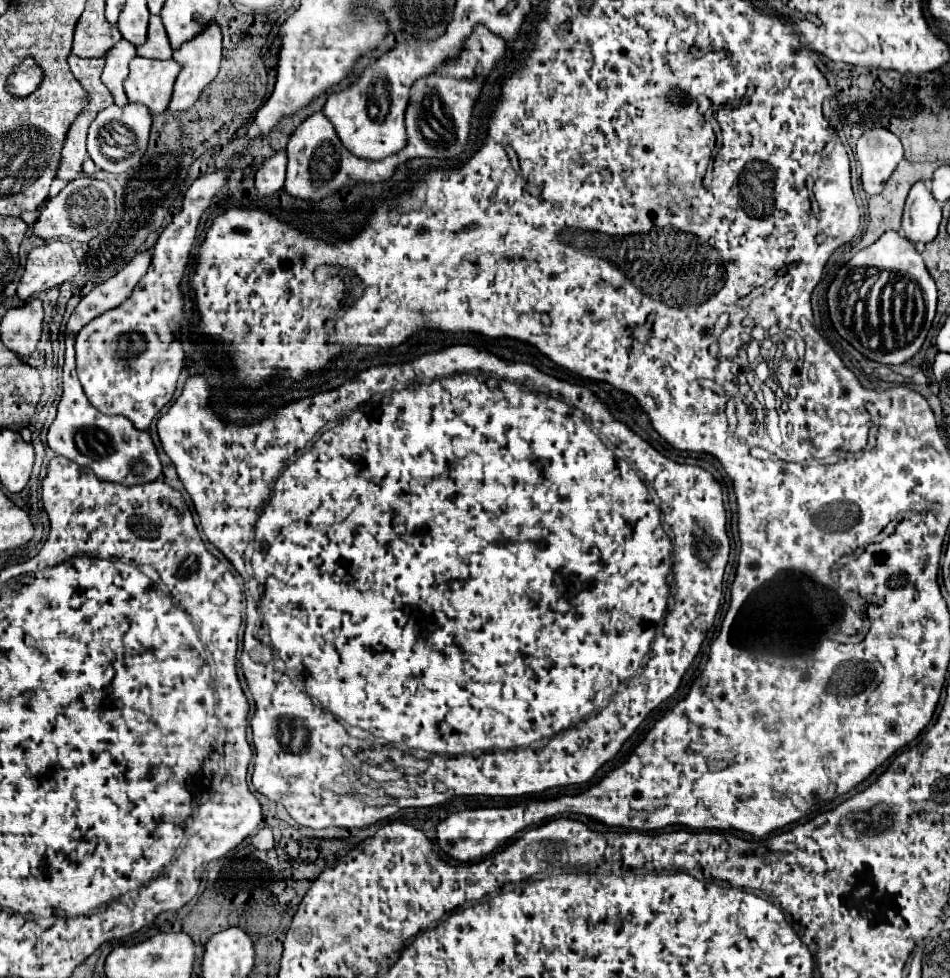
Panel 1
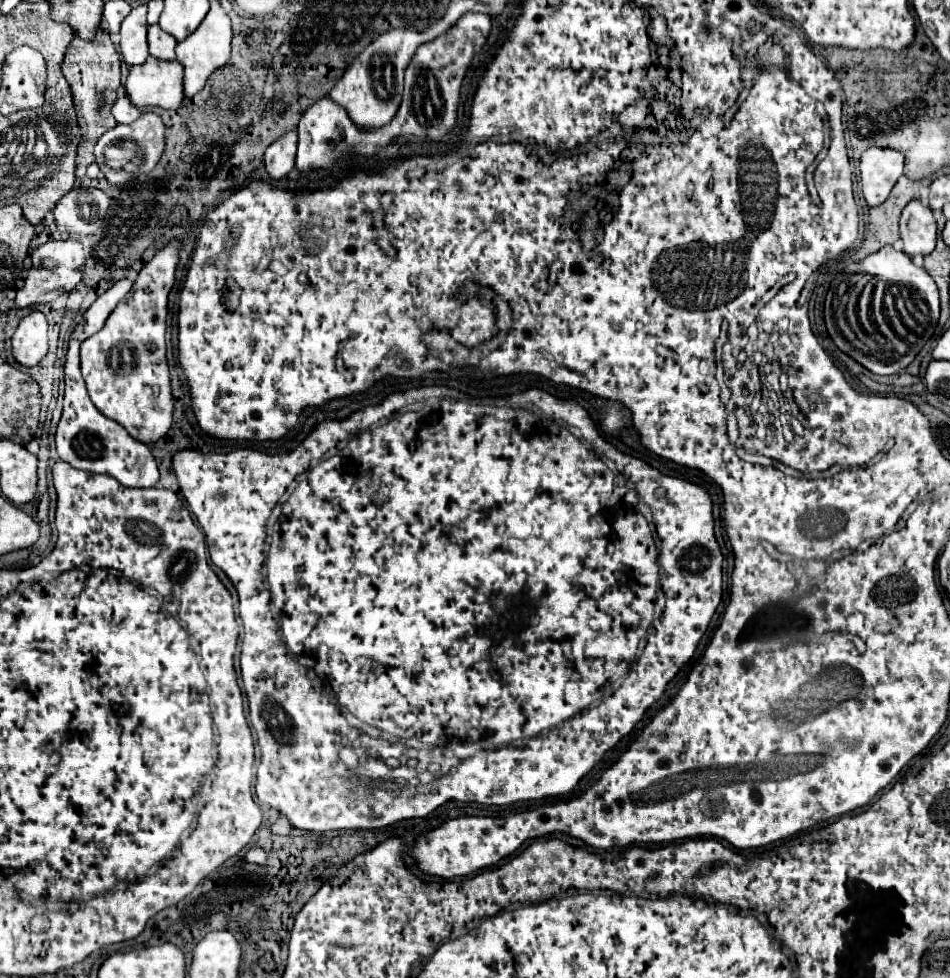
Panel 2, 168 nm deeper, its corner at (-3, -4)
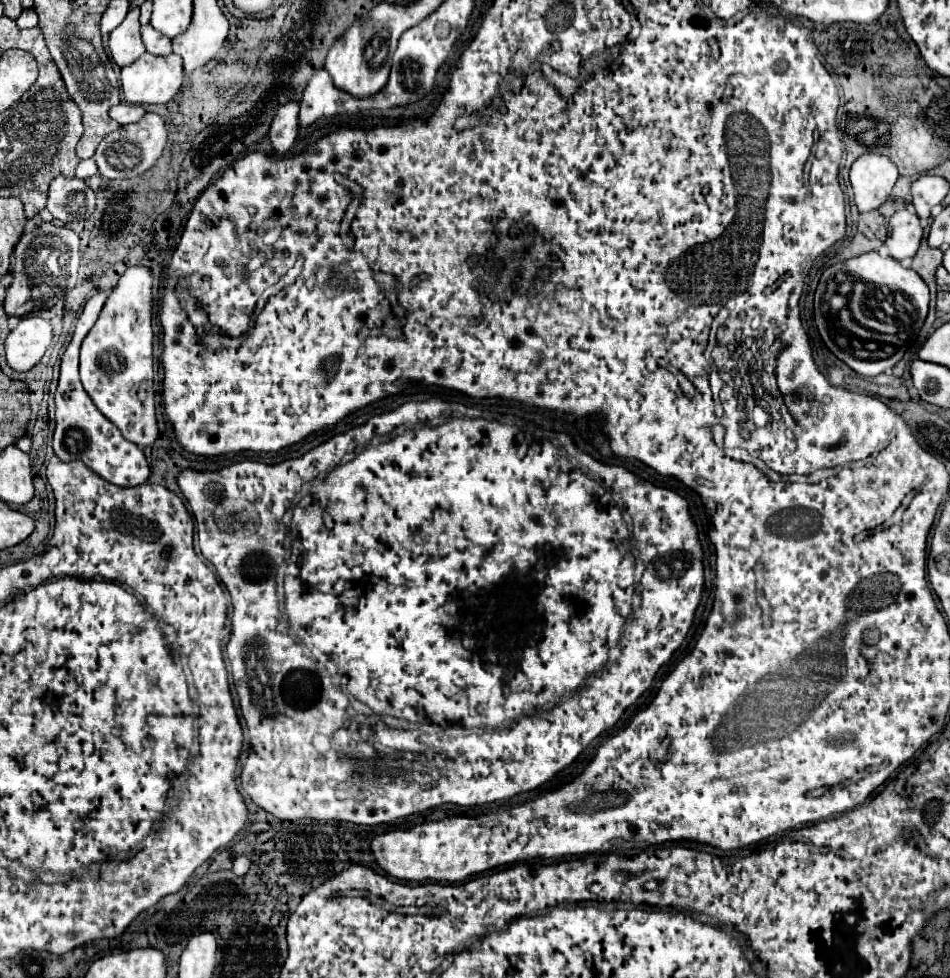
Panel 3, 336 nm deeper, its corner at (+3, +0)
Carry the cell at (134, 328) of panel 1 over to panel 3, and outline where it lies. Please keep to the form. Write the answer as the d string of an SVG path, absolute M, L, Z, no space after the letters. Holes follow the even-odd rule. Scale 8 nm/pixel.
M131 267L105 301L95 327L81 345L81 383L95 407L135 445L151 445L159 431L155 419L153 331L151 306L153 275L147 267Z

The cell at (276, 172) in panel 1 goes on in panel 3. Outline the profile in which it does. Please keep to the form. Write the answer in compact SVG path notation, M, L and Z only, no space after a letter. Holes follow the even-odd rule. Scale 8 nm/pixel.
M289 101L279 107L279 111L271 123L271 129L269 129L269 137L271 137L273 149L277 155L283 155L293 147L293 143L297 139L297 131L299 131L297 115L299 115L297 101Z

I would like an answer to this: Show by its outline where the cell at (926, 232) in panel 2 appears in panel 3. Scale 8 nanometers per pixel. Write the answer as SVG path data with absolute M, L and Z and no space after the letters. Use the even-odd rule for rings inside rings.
M901 209L889 219L889 233L885 239L885 247L893 259L903 261L917 253L921 237L923 229L919 225L919 217L907 209Z

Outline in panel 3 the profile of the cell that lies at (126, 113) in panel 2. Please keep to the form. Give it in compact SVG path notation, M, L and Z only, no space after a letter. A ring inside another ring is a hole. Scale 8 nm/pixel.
M119 103L115 107L111 107L109 111L111 119L115 119L119 125L129 125L139 121L145 115L145 107L141 105L131 105L131 103Z

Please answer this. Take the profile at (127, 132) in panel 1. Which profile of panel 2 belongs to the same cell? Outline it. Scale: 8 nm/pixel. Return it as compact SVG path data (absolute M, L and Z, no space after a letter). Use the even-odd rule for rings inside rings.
M143 113L137 121L133 121L133 125L115 125L99 137L95 145L95 163L111 183L127 183L139 173L147 173L157 165L165 145L163 133L163 121L155 113Z

